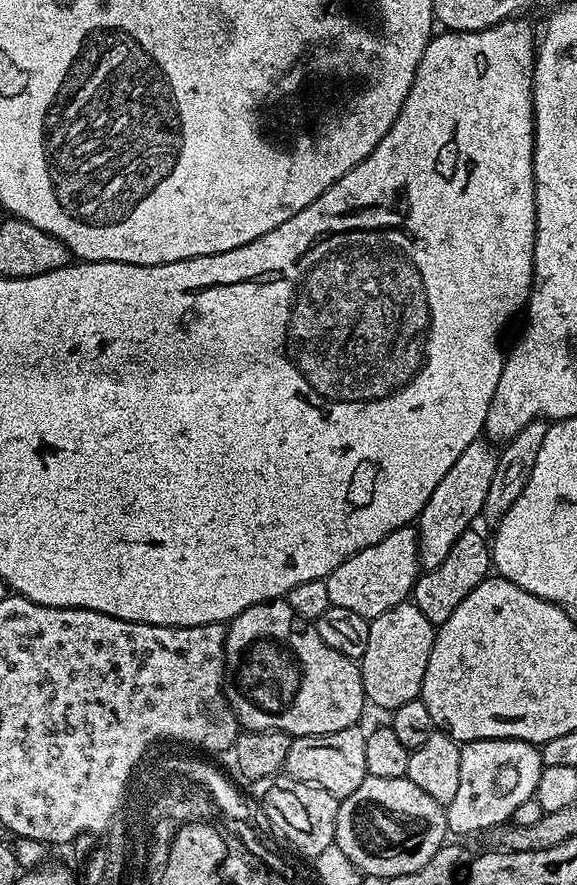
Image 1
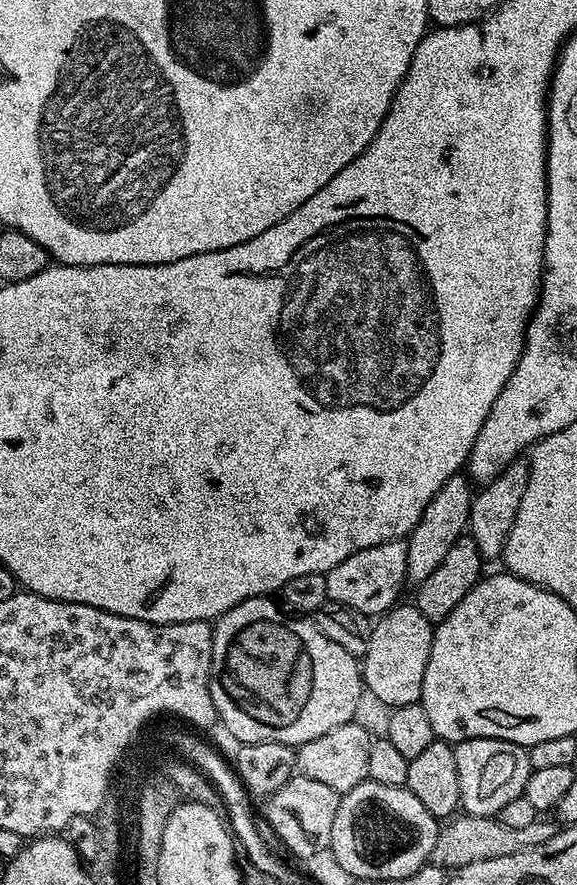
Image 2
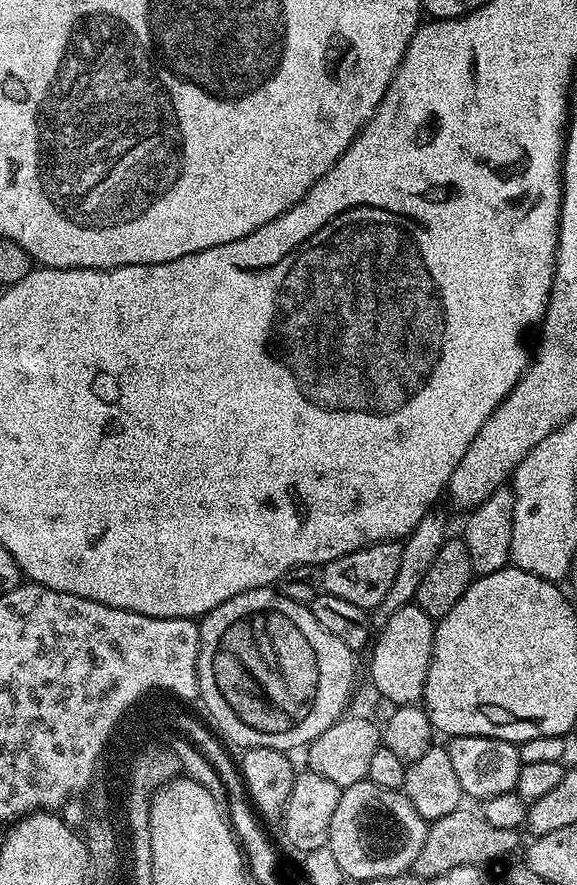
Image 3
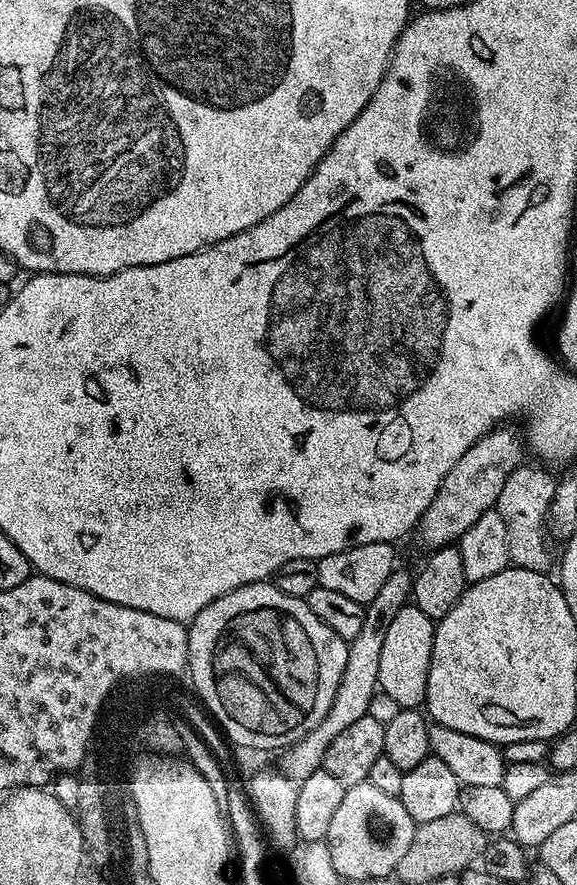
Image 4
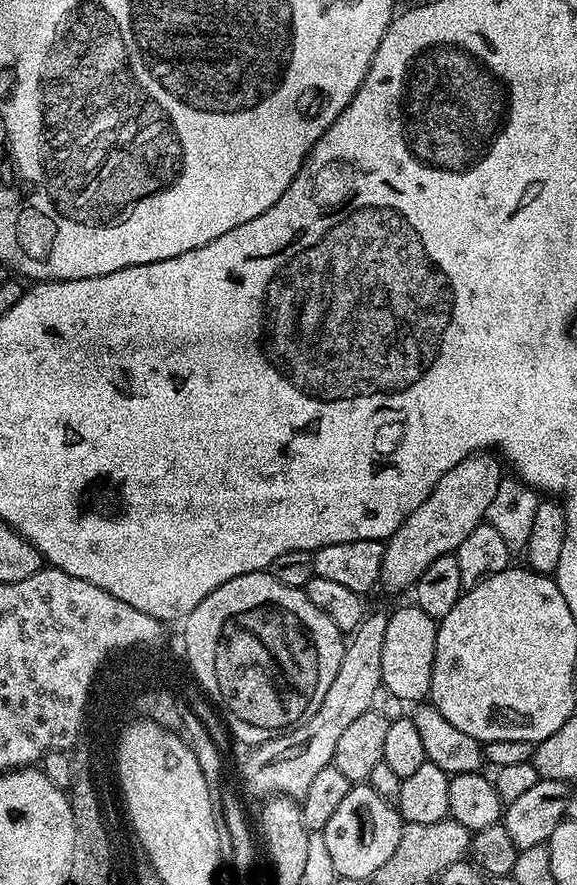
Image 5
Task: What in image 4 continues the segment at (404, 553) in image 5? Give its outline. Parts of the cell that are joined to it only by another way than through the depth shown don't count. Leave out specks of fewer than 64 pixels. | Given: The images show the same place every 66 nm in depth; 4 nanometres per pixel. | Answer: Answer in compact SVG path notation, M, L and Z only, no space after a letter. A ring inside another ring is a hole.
M497 426L478 438L478 442L474 442L474 446L470 446L470 450L458 458L450 474L442 478L438 494L434 494L418 525L420 540L425 544L425 549L435 550L455 545L460 536L466 534L466 530L470 530L478 518L482 518L482 514L495 509L506 478L515 468L520 467L526 456L526 444L521 433L519 436L514 429L508 427L512 426Z

